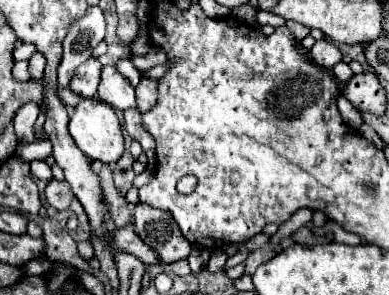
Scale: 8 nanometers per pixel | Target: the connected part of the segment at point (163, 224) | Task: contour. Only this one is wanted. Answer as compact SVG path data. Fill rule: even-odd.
M136 204L134 212L136 210L144 210L154 218L154 236L142 238L142 242L148 242L148 246L158 254L160 264L172 264L188 258L188 250L192 250L192 246L190 242L186 242L186 238L182 238L178 224L168 212L156 210L146 204Z

